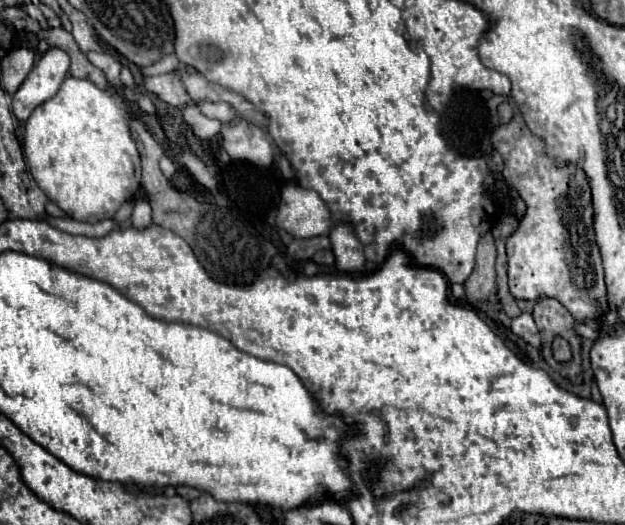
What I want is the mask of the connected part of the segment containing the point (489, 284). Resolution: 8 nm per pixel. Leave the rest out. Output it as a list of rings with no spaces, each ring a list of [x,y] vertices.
[[[485,233],[477,247],[477,263],[471,277],[465,283],[467,299],[471,305],[477,305],[481,299],[487,299],[497,291],[495,285],[495,241],[491,233]]]

